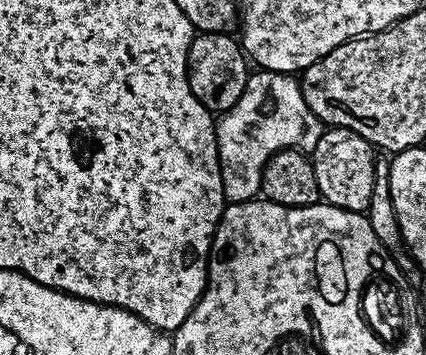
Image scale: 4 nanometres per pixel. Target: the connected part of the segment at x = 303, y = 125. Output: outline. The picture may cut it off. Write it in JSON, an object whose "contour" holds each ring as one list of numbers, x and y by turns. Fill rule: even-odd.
{"contour":[[257,69,250,72,247,83,243,87,243,95,227,112,216,118,217,126,217,150,219,151,219,171,223,179,223,191,226,202,251,201,261,192,261,180,263,171,270,159,284,149,300,149,312,151,315,143,319,143,323,132,323,123,307,107,303,99,300,80,296,76,287,73,276,73,266,69]]}

